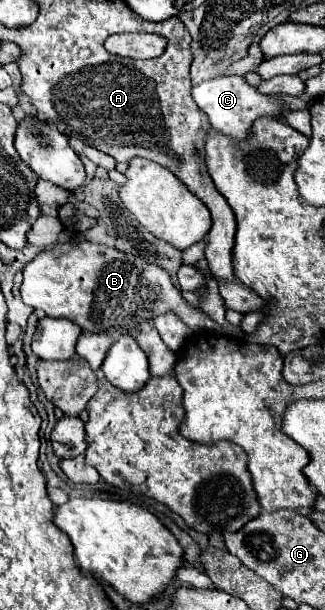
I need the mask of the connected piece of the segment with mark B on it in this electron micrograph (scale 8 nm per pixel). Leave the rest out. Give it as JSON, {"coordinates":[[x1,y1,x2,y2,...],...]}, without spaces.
{"coordinates":[[73,241,41,251,23,269,21,297,23,303,45,311,49,317,65,317,83,327,83,331,107,333,115,339,129,335,141,323,151,323,165,313,175,313,193,331,225,333,211,317,183,299,163,267,101,243]]}

